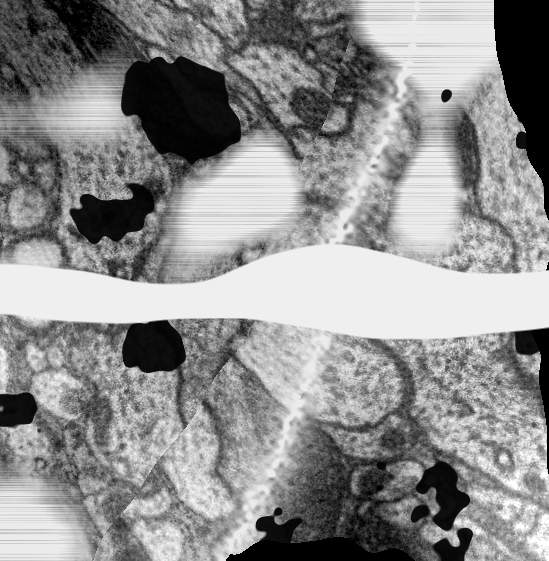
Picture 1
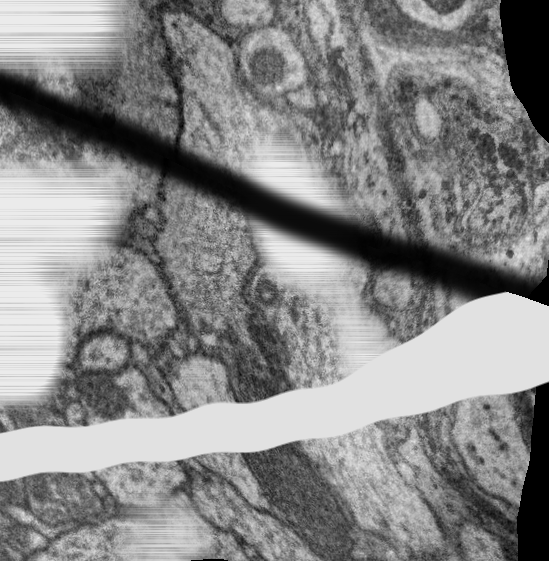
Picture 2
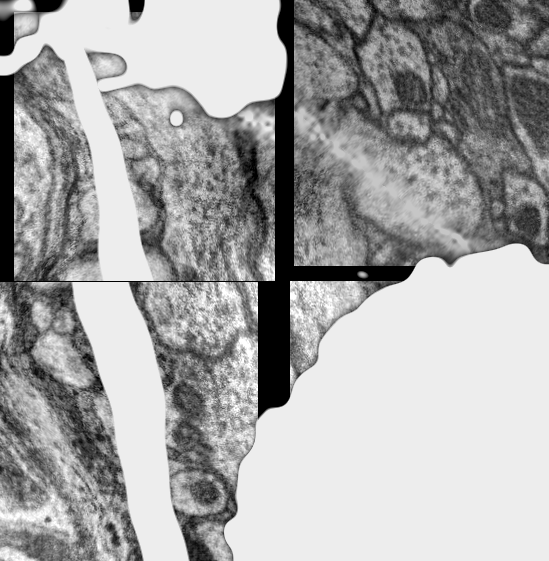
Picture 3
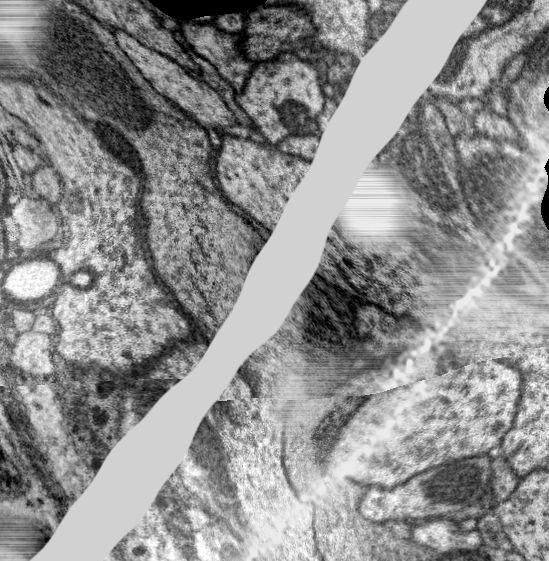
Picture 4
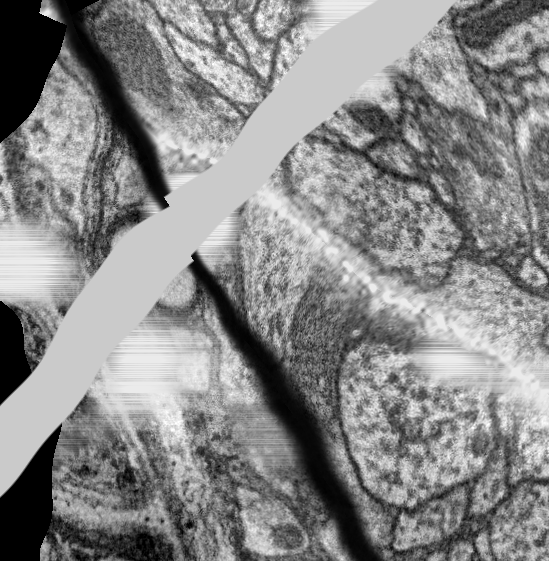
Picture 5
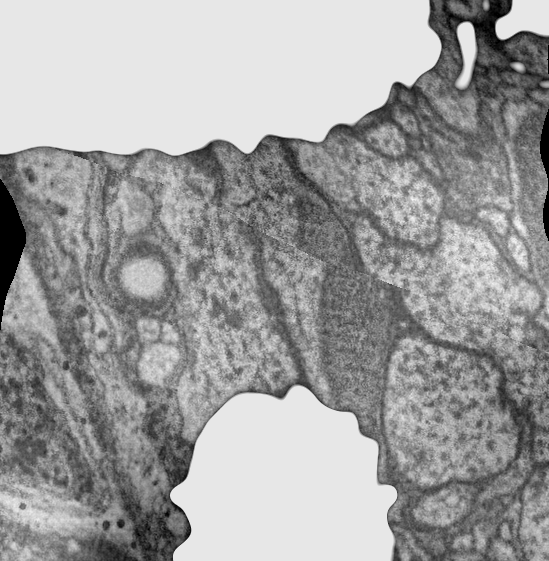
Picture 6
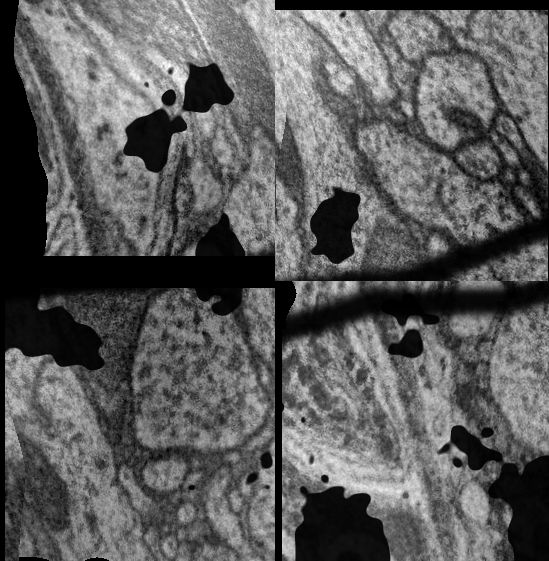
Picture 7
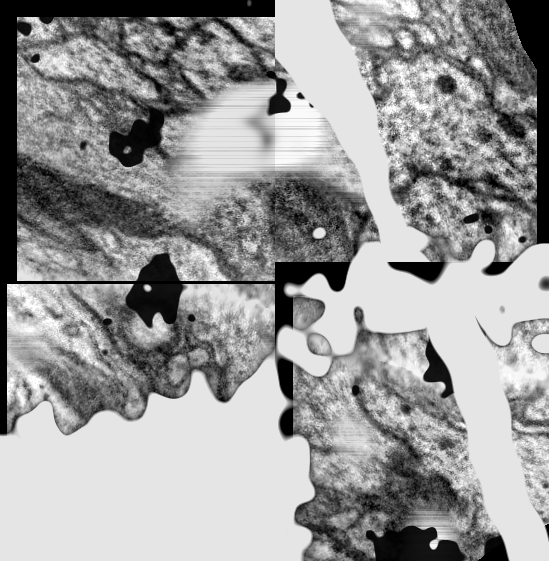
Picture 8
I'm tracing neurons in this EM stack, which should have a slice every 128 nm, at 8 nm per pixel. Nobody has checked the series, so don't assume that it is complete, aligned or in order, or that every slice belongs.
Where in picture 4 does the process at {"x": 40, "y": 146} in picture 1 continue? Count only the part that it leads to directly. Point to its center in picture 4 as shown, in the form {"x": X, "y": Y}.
{"x": 26, "y": 160}

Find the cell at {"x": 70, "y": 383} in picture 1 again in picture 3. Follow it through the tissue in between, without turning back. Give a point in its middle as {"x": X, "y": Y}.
{"x": 54, "y": 355}

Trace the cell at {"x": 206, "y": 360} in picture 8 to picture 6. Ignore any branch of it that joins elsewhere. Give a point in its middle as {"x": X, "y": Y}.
{"x": 171, "y": 334}

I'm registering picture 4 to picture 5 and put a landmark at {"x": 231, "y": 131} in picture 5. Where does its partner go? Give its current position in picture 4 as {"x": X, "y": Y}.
{"x": 192, "y": 141}

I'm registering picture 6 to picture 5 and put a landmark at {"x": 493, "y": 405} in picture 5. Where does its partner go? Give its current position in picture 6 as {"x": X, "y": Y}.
{"x": 508, "y": 398}

